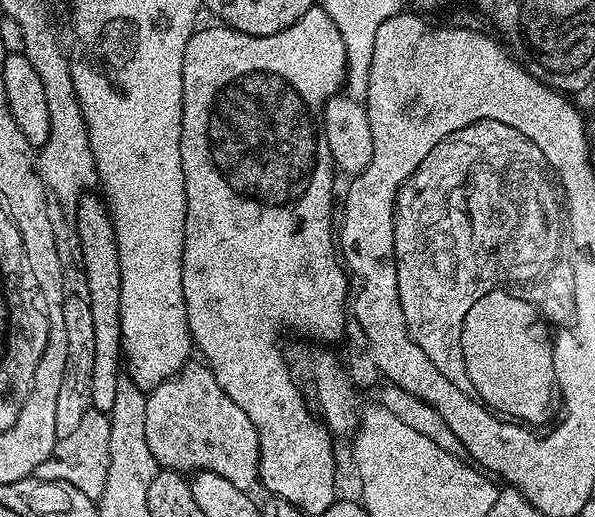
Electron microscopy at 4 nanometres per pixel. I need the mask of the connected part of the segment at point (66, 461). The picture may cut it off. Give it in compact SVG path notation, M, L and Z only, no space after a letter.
M94 408L82 417L81 424L73 434L59 438L46 460L38 465L35 476L40 481L66 482L78 487L92 500L99 500L105 489L106 475L109 473L110 425L109 416Z

